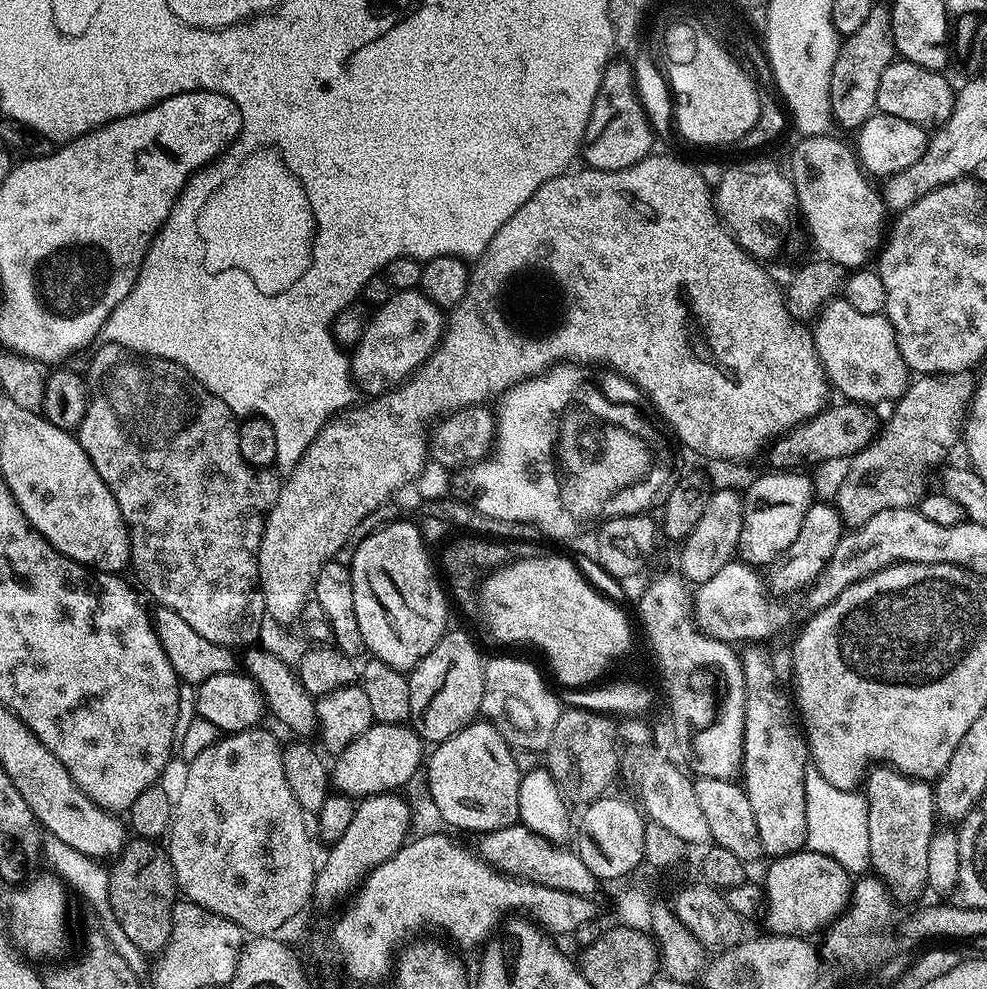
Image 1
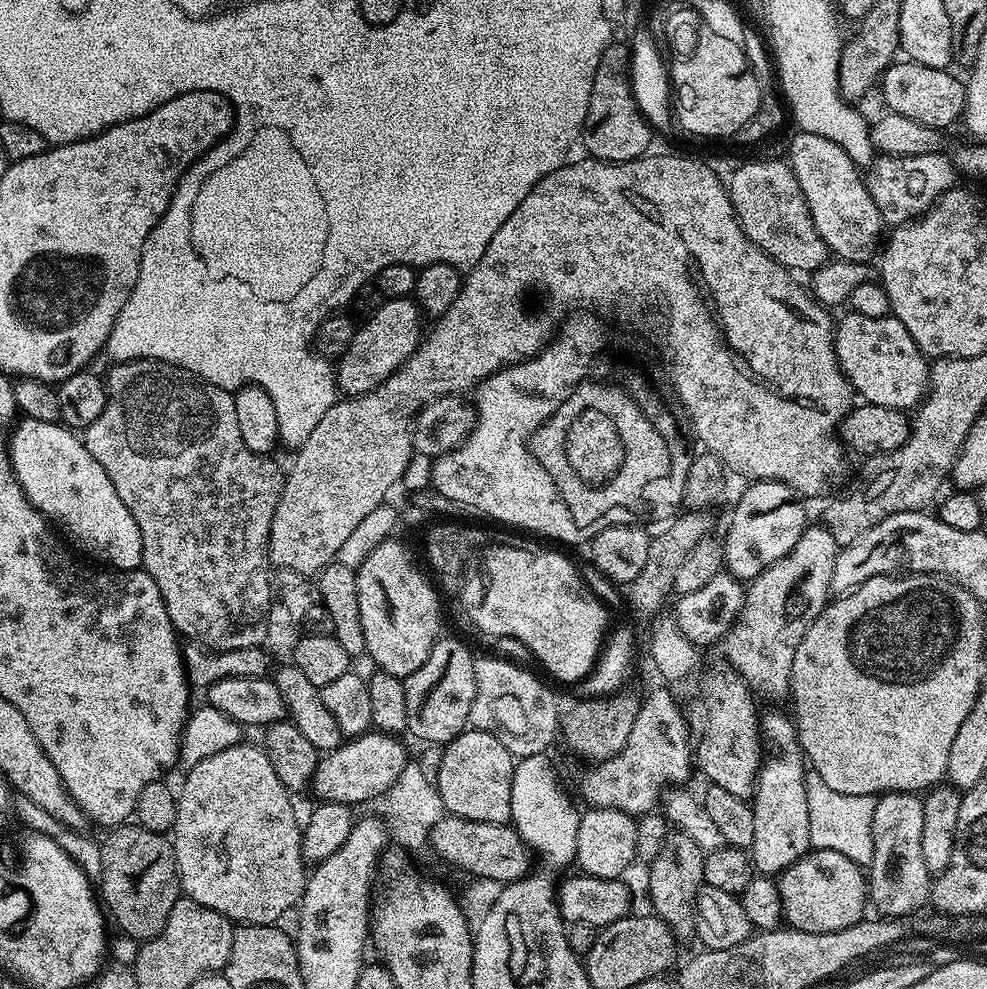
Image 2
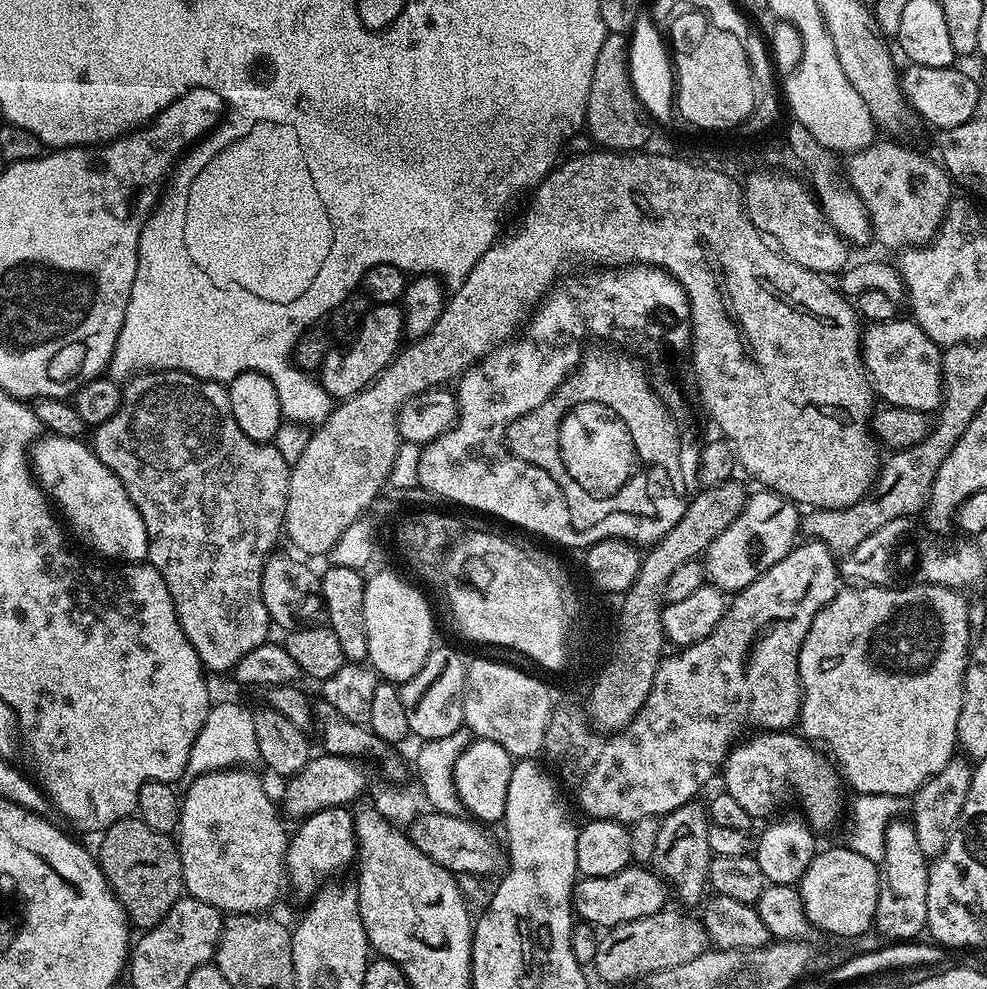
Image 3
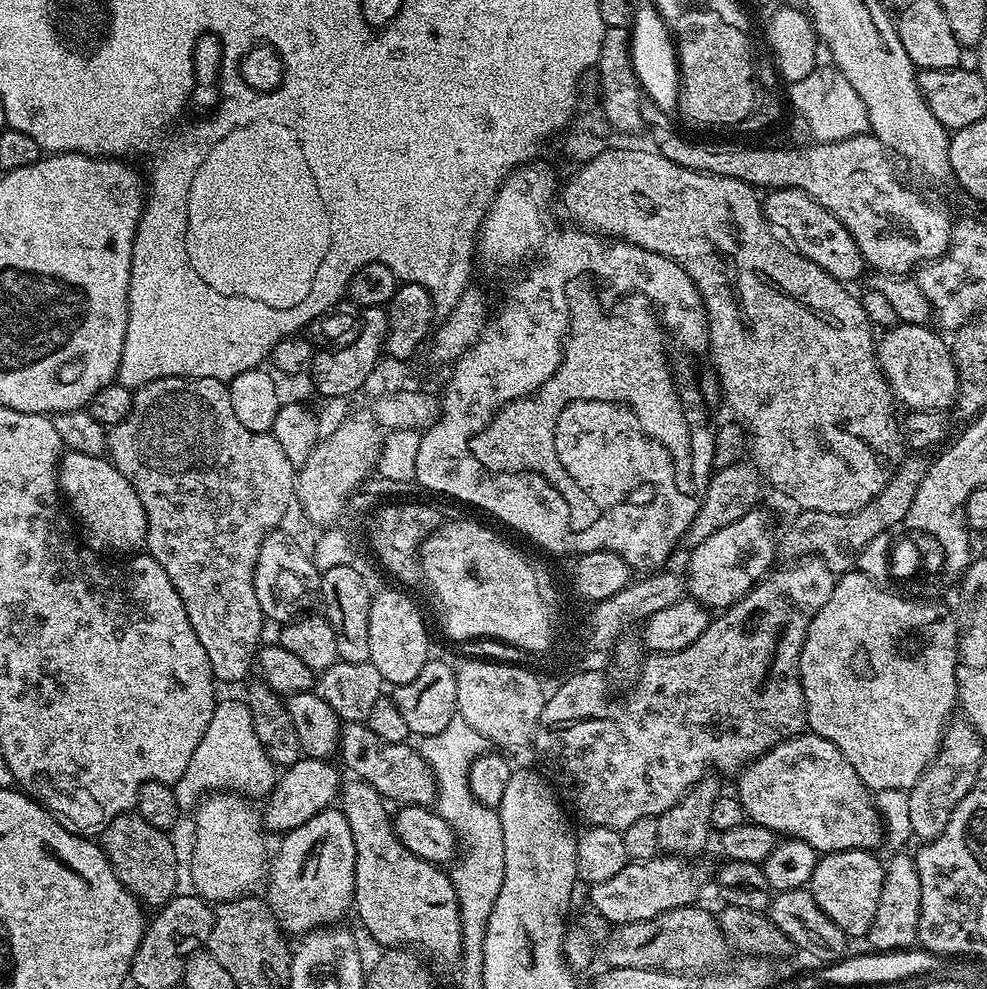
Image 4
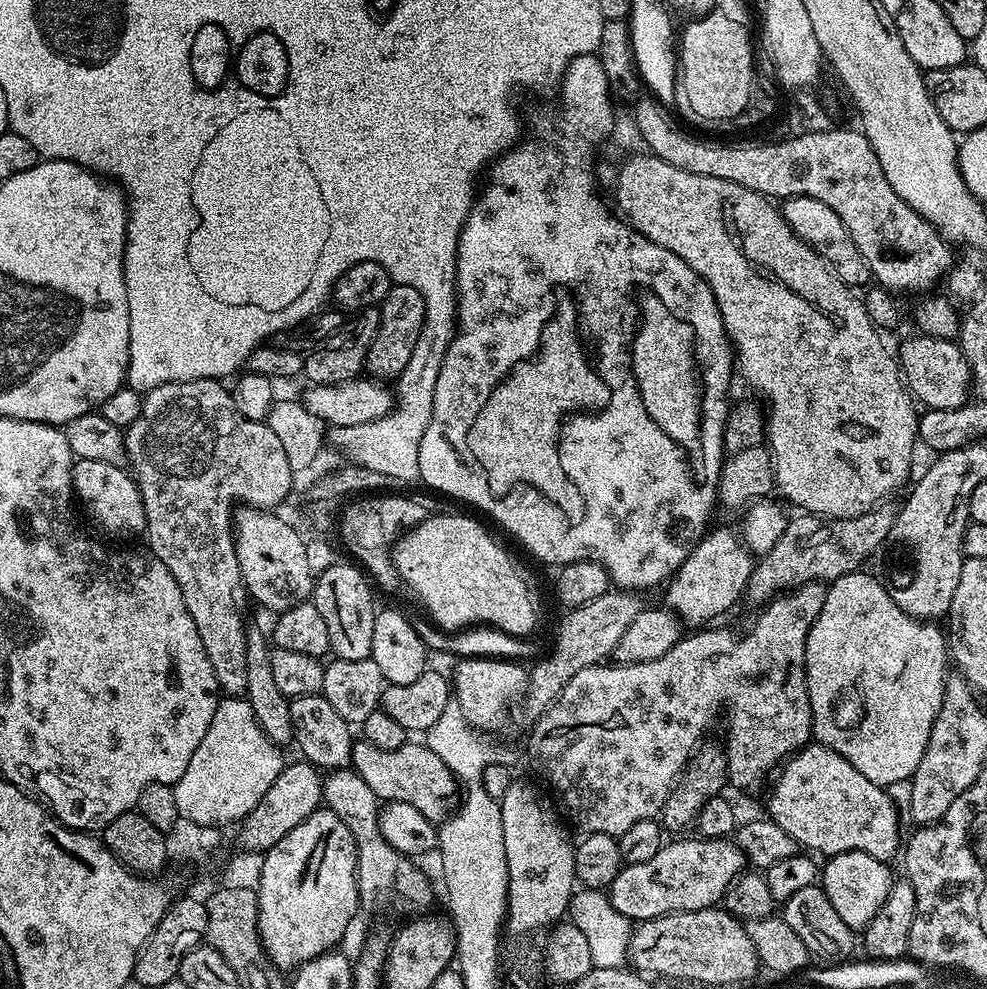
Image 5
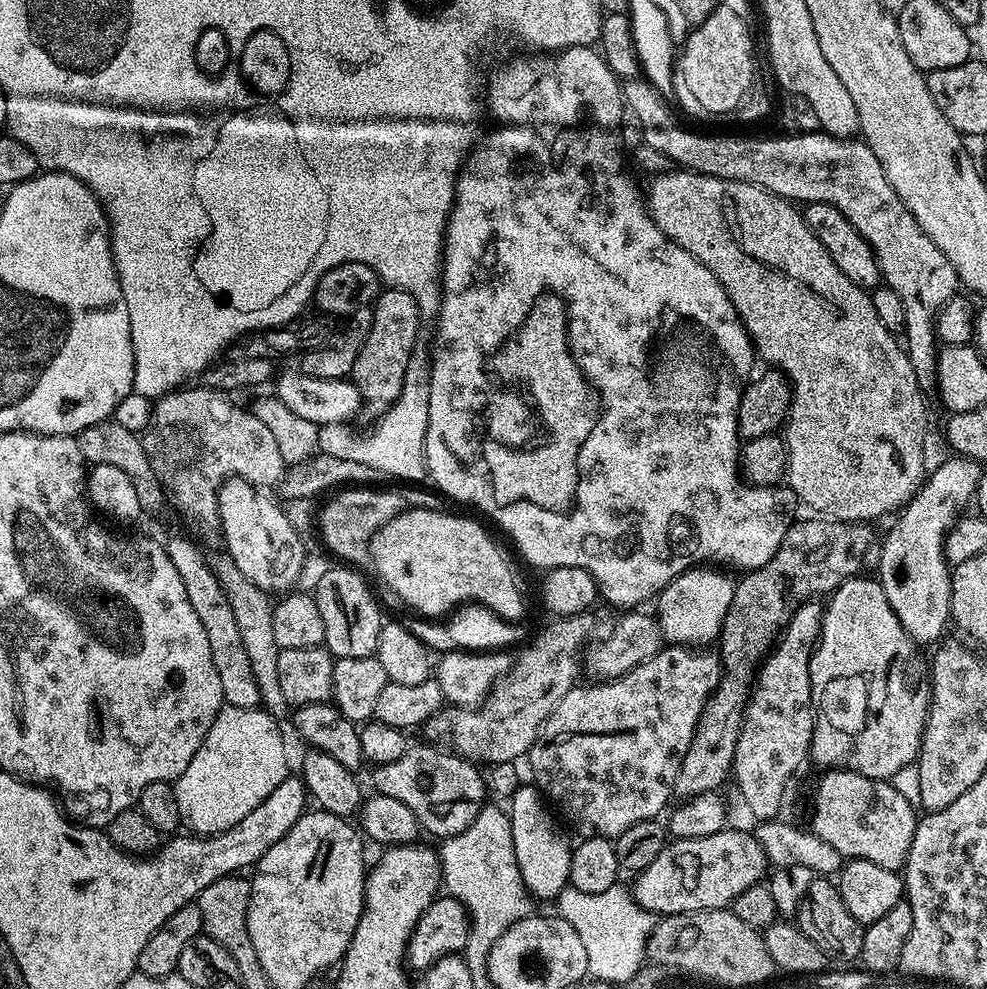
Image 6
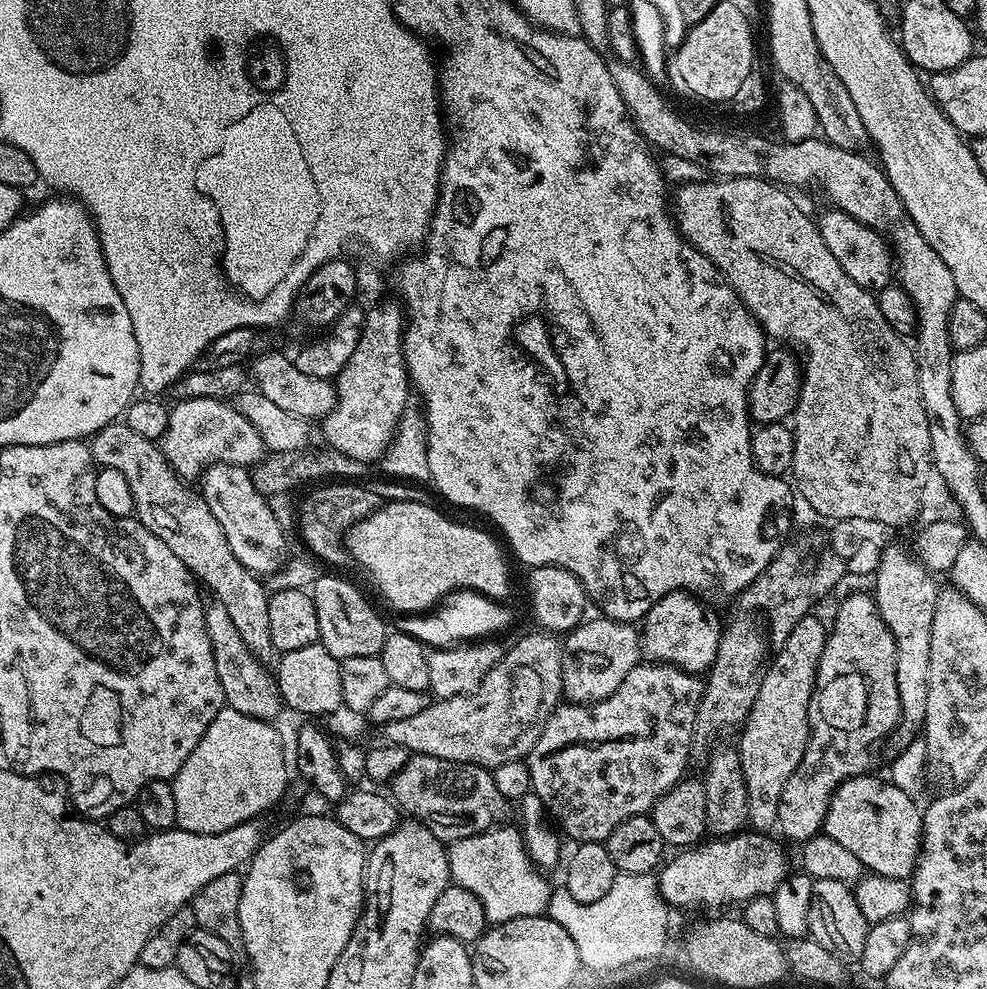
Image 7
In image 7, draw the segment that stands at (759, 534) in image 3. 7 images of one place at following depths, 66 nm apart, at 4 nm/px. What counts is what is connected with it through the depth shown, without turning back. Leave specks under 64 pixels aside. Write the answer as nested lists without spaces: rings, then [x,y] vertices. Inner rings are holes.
[[[671,592],[658,598],[658,602],[654,602],[650,611],[644,615],[642,627],[639,629],[641,653],[649,661],[673,664],[683,672],[707,673],[718,654],[722,624],[708,616],[703,607],[707,608],[690,592]]]

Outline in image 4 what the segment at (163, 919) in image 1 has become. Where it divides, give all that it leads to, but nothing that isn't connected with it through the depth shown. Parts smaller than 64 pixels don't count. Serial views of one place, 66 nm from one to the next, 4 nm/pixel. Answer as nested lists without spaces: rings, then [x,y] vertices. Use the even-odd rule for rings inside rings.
[[[134,810],[114,818],[114,822],[107,824],[98,836],[98,843],[118,882],[122,882],[122,886],[126,886],[141,905],[152,907],[152,910],[163,908],[178,892],[176,883],[180,880],[180,860],[176,857],[172,838],[169,833],[158,830],[158,826],[150,826],[150,822]]]

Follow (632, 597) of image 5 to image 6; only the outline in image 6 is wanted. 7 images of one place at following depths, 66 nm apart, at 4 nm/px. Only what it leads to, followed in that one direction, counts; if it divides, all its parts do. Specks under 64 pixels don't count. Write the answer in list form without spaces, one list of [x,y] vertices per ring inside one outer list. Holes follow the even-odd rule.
[[[587,615],[553,619],[551,621],[553,624],[546,625],[533,638],[532,644],[525,643],[519,649],[520,657],[517,655],[513,659],[510,671],[497,680],[483,704],[475,708],[445,706],[439,712],[435,712],[422,725],[422,733],[424,732],[425,738],[428,739],[425,741],[447,746],[455,755],[462,756],[465,760],[471,760],[480,766],[510,764],[519,761],[519,756],[520,759],[527,757],[540,732],[540,727],[546,722],[554,706],[558,706],[560,699],[570,689],[577,687],[576,675],[581,675],[582,672],[582,649],[585,647],[584,639],[588,636],[588,619]]]

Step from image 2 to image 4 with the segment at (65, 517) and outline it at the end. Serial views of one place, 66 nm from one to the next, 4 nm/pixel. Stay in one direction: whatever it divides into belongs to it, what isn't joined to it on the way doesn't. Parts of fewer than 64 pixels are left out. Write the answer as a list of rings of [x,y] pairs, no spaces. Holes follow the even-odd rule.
[[[65,451],[58,465],[58,479],[61,497],[66,501],[78,525],[78,535],[93,552],[136,554],[147,545],[146,510],[142,510],[142,502],[138,502],[134,486],[130,486],[130,482],[122,478],[111,460],[104,456]]]

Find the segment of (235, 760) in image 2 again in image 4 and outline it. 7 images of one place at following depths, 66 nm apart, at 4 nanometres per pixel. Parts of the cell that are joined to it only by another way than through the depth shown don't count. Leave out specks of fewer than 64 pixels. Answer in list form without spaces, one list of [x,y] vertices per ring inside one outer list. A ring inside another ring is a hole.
[[[213,791],[200,800],[195,809],[196,837],[192,840],[192,884],[195,895],[209,902],[239,900],[255,893],[256,883],[266,876],[266,856],[264,860],[264,836],[262,816],[251,799],[232,791]]]

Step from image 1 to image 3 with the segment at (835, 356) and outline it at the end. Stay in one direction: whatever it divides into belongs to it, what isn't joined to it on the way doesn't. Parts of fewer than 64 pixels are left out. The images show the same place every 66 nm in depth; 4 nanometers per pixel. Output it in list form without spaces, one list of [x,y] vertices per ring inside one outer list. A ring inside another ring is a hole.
[[[897,318],[881,324],[868,324],[862,332],[864,370],[875,395],[893,408],[909,408],[935,413],[942,399],[940,375],[941,345],[935,344],[911,318]]]

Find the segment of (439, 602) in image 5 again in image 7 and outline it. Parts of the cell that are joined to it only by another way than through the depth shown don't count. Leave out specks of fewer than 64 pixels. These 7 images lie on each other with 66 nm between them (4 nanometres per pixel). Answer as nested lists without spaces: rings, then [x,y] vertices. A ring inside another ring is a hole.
[[[392,500],[389,504],[388,501],[381,503],[375,512],[352,525],[344,533],[342,543],[349,557],[368,571],[377,590],[397,608],[397,613],[424,614],[435,609],[444,596],[454,591],[476,591],[494,600],[505,599],[508,564],[504,561],[505,549],[501,541],[493,536],[472,524],[459,524],[420,500]]]

